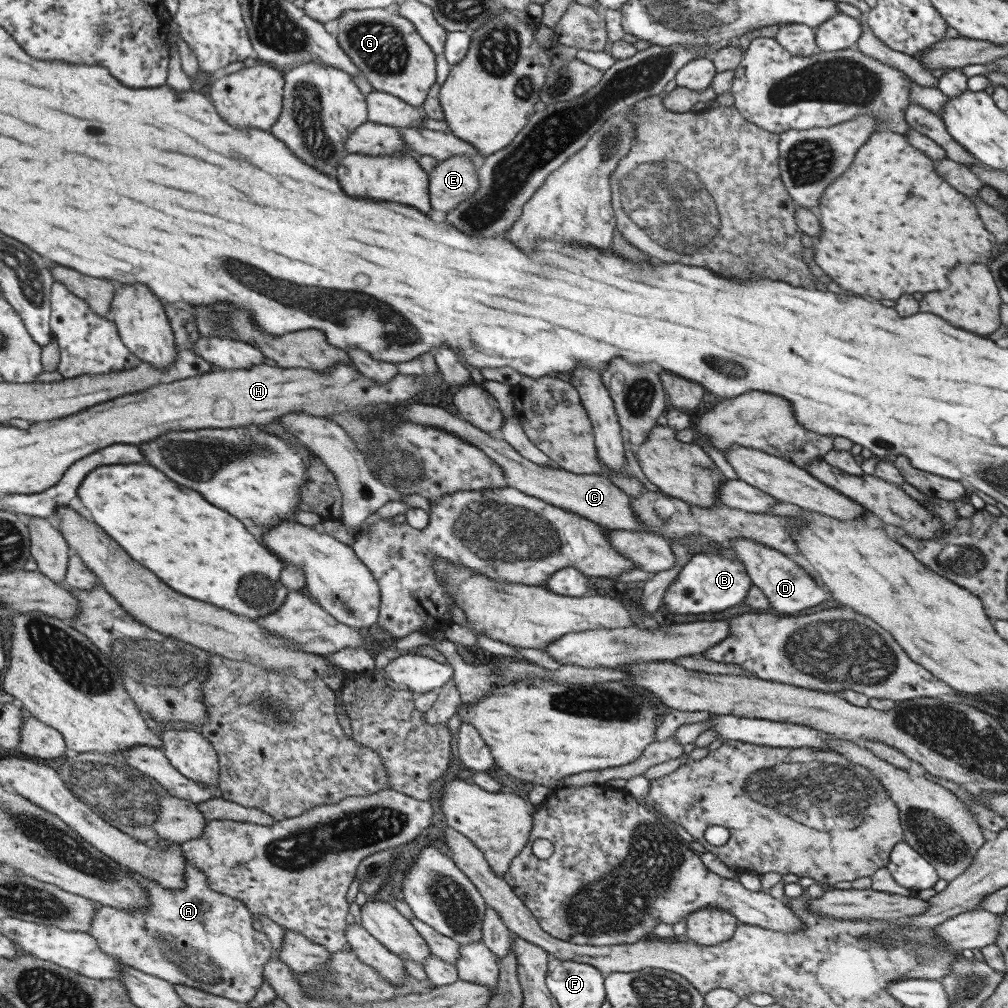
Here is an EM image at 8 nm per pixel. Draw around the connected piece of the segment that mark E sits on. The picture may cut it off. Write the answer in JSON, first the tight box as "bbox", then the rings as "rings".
{"bbox":[428,155,477,213],"rings":[[[465,155],[449,157],[433,166],[428,184],[431,209],[446,213],[473,196],[477,189],[477,168]]]}

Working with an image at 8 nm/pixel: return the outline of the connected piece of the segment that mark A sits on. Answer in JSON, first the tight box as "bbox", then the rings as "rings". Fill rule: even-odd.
{"bbox":[89,861,275,1004],"rings":[[[185,861],[185,888],[169,890],[161,888],[157,882],[143,878],[141,874],[128,871],[147,893],[147,904],[139,910],[117,910],[111,906],[99,905],[93,914],[89,934],[96,941],[98,949],[114,958],[124,966],[141,973],[152,975],[172,985],[181,984],[208,994],[219,995],[234,1002],[248,1004],[259,990],[262,981],[263,964],[275,954],[265,934],[252,928],[249,910],[242,902],[229,898],[209,888],[205,874]]]}

